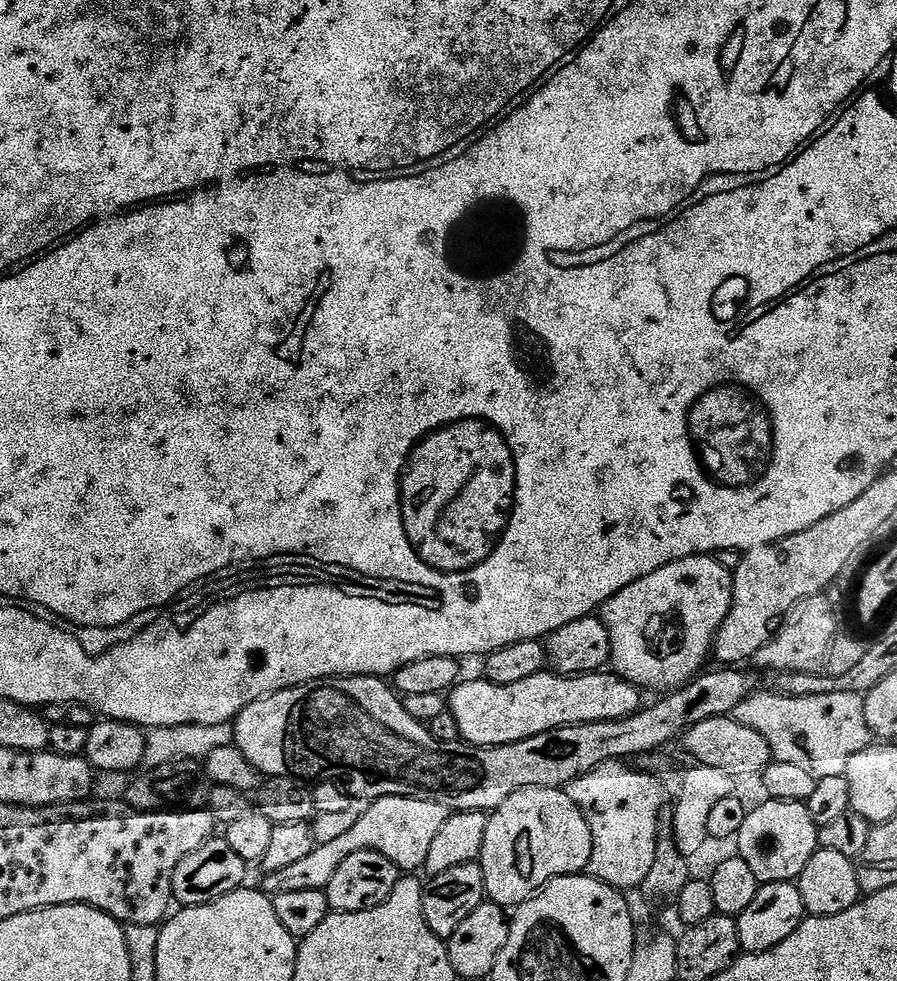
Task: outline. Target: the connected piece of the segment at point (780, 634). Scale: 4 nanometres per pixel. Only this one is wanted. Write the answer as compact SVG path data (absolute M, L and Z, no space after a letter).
M827 595L806 596L789 610L780 629L754 657L754 664L760 668L772 668L776 672L815 672L828 659L830 642L838 634L836 616Z

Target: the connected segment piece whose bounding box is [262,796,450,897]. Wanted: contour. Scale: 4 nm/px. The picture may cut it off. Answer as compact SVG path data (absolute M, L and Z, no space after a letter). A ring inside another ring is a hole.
M383 796L371 801L368 809L360 812L358 822L350 826L347 834L341 834L334 842L317 844L316 848L302 862L294 862L294 866L286 866L286 870L267 873L263 878L263 891L269 896L286 894L289 890L327 889L330 878L334 878L334 870L350 858L350 854L358 854L358 850L374 850L405 873L412 874L423 869L426 854L430 854L430 845L438 830L446 826L450 810L433 800L420 800L416 796ZM417 868L417 870L415 869Z

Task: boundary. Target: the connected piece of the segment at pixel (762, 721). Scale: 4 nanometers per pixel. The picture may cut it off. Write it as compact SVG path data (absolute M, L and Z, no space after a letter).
M771 690L753 691L733 712L733 719L758 730L769 742L773 757L806 770L816 781L847 773L854 754L866 750L874 737L866 726L864 696L858 692L839 692L825 696L782 696Z

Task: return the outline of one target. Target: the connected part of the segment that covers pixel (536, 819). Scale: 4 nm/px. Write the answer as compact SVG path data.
M523 788L510 794L510 798L489 815L486 842L482 842L478 863L486 878L487 899L505 910L512 910L532 899L557 876L583 873L592 863L592 831L582 810L570 802L564 788Z

